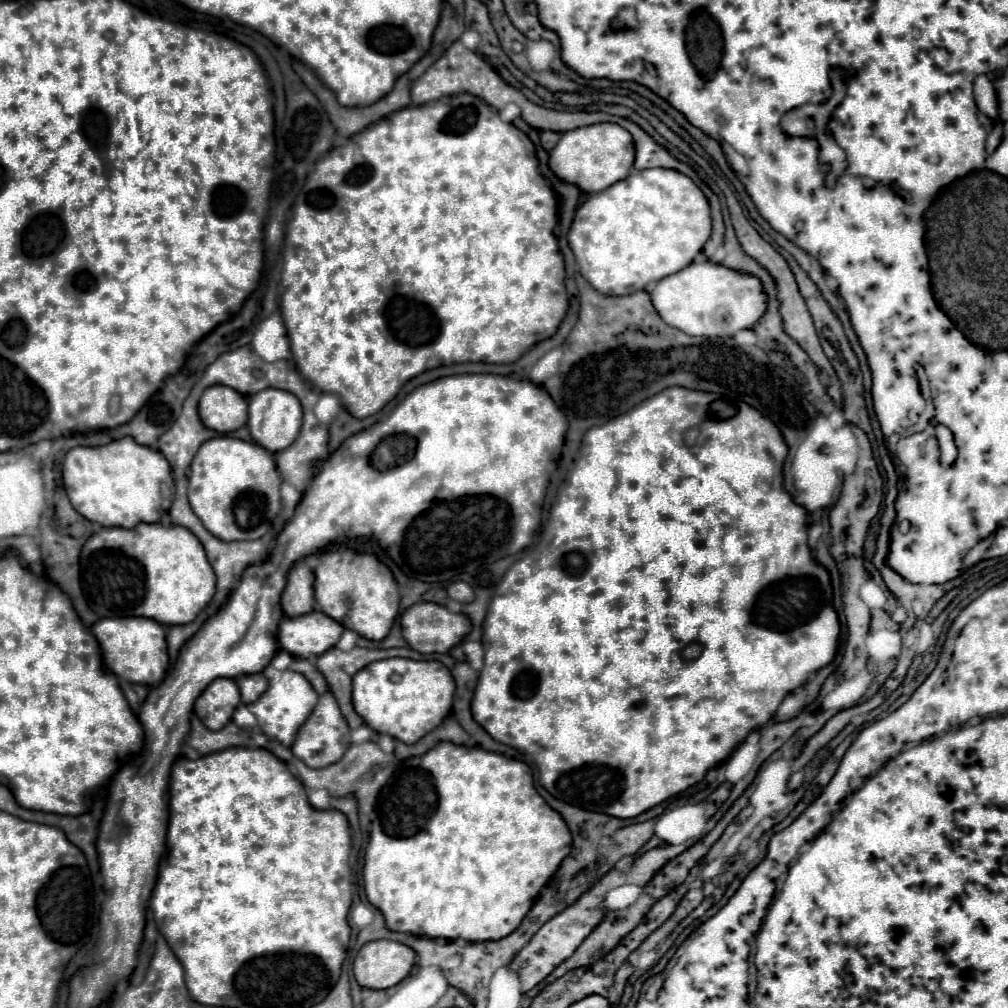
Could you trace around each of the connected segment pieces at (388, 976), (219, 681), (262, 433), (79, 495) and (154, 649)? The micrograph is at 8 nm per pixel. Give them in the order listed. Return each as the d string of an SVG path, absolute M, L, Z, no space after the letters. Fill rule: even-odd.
M372 940L354 960L356 982L364 988L384 990L402 982L416 962L416 952L394 940Z
M216 678L196 700L194 712L196 716L210 728L224 728L236 706L240 704L240 690L232 678Z
M266 388L262 392L256 392L248 398L248 430L252 434L252 438L268 448L270 452L280 452L284 448L288 448L288 444L292 444L292 440L296 440L298 432L300 432L300 424L302 424L302 406L300 400L286 390L278 390L278 388Z
M130 436L104 446L70 448L64 460L62 480L74 510L102 526L134 528L140 522L158 522L174 500L172 470L164 454L138 444Z
M122 616L122 618L104 618L92 626L96 640L100 640L100 648L104 648L104 666L114 672L118 678L134 684L160 684L166 674L170 656L166 648L166 626L156 620L138 618L138 616Z

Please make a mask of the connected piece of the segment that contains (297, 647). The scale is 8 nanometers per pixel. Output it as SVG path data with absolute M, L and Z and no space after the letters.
M314 610L304 616L284 618L280 622L278 640L280 646L292 656L308 658L320 656L328 648L332 648L342 632L344 626L340 622L336 622L320 610Z

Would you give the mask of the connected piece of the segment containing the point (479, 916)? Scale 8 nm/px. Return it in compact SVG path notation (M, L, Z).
M438 742L426 754L402 762L400 776L402 776L400 780L404 780L404 782L400 782L402 792L400 794L384 792L384 798L382 798L384 804L380 804L380 812L378 812L378 818L376 818L372 830L370 830L370 842L368 842L368 848L364 854L366 896L378 910L382 910L382 914L386 918L386 926L390 930L410 932L416 936L448 938L448 940L464 938L470 942L500 940L500 938L508 936L508 932L514 932L520 926L526 912L532 908L542 886L552 878L552 874L558 870L560 862L570 854L570 848L572 848L572 836L570 836L570 830L568 830L564 818L556 810L552 810L546 804L546 800L536 792L530 766L526 762L506 758L504 754L498 754L498 752L488 752L478 746L460 746L454 742Z

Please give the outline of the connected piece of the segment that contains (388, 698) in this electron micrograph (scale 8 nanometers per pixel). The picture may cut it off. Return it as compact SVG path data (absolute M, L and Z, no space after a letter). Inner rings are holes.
M388 658L368 664L354 676L352 704L372 730L414 744L450 714L454 690L450 670L438 660ZM392 674L400 674L400 682L392 682Z

